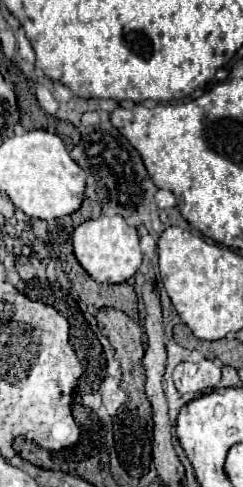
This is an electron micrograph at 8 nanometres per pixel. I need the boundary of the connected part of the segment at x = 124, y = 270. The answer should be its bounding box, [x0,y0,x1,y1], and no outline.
[73,217,141,283]

